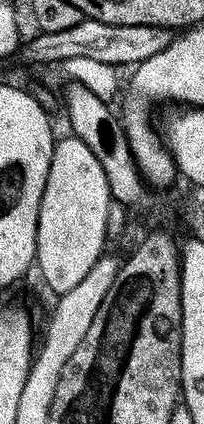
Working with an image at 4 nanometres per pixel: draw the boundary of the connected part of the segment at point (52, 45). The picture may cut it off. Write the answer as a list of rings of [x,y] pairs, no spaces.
[[[84,18],[81,22],[64,32],[38,32],[36,36],[20,44],[17,59],[25,65],[41,65],[43,63],[62,63],[65,60],[92,58],[93,61],[104,62],[114,67],[121,65],[136,66],[148,60],[154,54],[168,48],[175,38],[172,28],[147,26],[115,26],[108,22]]]

